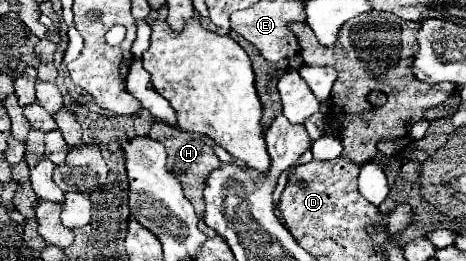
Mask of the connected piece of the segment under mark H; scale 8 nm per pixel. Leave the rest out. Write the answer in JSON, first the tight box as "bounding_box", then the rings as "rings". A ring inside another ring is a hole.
{"bounding_box":[150,123,220,217],"rings":[[[154,123],[150,129],[150,137],[164,143],[166,153],[168,153],[168,169],[174,171],[176,179],[182,183],[184,187],[184,197],[194,205],[196,215],[204,217],[204,201],[202,201],[202,189],[204,189],[204,179],[208,177],[210,171],[214,171],[216,167],[220,167],[220,161],[216,157],[216,153],[212,151],[214,141],[208,139],[206,135],[200,133],[188,133],[164,123]]]}

